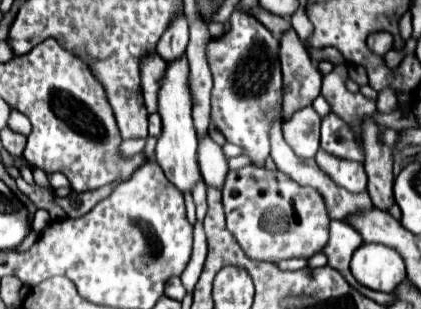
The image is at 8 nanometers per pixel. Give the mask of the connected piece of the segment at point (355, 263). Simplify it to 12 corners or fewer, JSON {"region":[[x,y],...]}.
{"region":[[361,244],[351,260],[359,284],[393,292],[405,278],[401,254]]}

